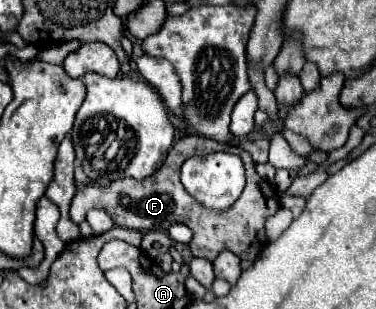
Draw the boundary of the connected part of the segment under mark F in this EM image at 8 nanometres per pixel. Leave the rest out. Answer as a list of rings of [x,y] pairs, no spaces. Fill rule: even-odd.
[[[187,135],[173,144],[167,160],[155,174],[151,174],[143,180],[133,180],[131,176],[127,176],[127,178],[113,180],[109,186],[85,186],[83,190],[79,190],[71,202],[71,212],[69,212],[71,220],[81,224],[85,220],[85,214],[91,208],[101,208],[111,216],[111,220],[117,226],[133,228],[139,232],[147,232],[147,230],[165,232],[173,224],[185,224],[193,230],[193,240],[189,242],[193,256],[201,256],[201,258],[207,258],[213,262],[221,250],[231,250],[241,260],[255,260],[259,256],[259,252],[265,248],[265,244],[263,244],[265,222],[269,216],[273,216],[279,210],[279,200],[277,200],[275,186],[271,182],[263,180],[255,172],[249,152],[245,152],[239,146],[219,144],[219,142],[213,142],[207,138]],[[208,152],[233,152],[243,160],[243,166],[247,170],[247,184],[245,184],[243,194],[225,212],[213,212],[213,210],[207,212],[207,208],[197,204],[187,194],[187,190],[183,188],[183,184],[179,180],[179,168],[181,168],[183,160],[187,160],[193,154],[207,154]]]

